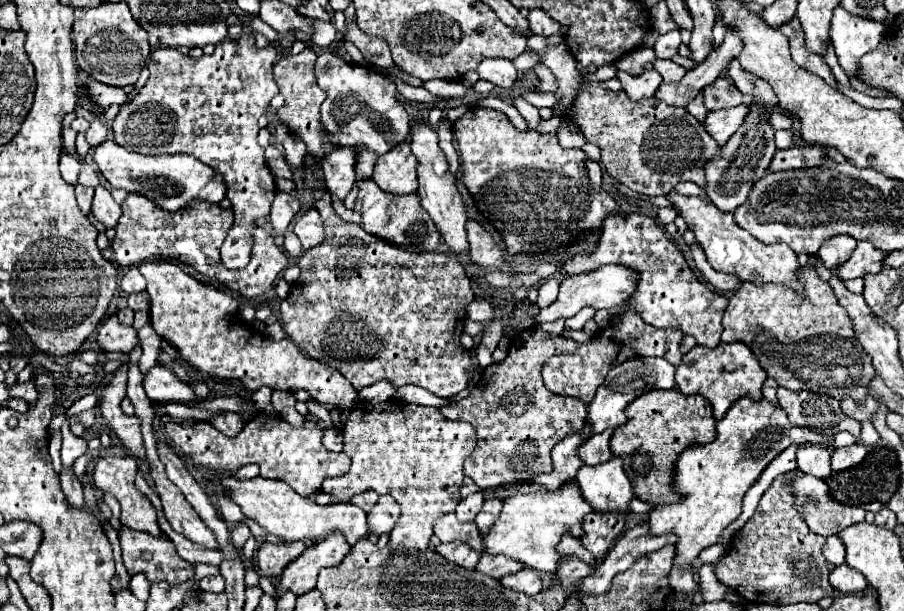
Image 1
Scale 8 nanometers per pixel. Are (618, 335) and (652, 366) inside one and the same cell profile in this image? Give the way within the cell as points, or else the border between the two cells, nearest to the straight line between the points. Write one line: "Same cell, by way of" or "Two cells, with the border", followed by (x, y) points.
Two cells, with the border (596, 389), (604, 383), (605, 376), (612, 370), (612, 367), (634, 357), (661, 357), (667, 359), (675, 366)

